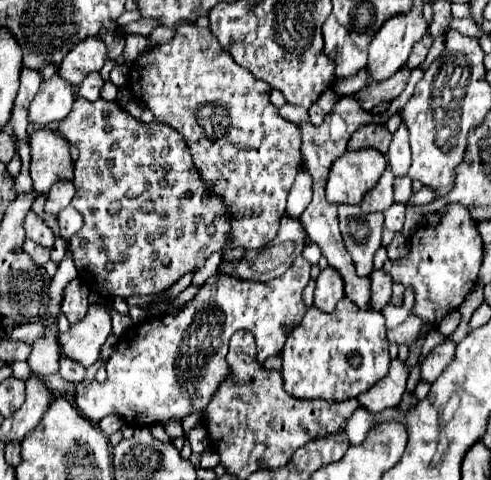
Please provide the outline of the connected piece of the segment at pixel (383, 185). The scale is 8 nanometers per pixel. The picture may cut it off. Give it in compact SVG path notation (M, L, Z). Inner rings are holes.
M387 166L385 172L381 174L381 180L377 182L377 186L366 193L360 205L364 212L385 212L391 204L393 204L393 172Z

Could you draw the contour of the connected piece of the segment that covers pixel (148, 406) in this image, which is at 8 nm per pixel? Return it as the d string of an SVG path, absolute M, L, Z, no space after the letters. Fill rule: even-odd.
M299 256L293 262L293 268L289 268L283 276L271 280L271 282L245 282L235 280L225 274L211 276L205 286L199 290L199 294L185 304L185 308L177 316L157 316L145 320L145 324L133 326L129 332L125 332L119 338L119 344L115 352L111 354L107 368L107 380L97 382L91 380L87 384L79 384L75 390L75 402L81 410L81 414L91 420L99 422L101 418L115 414L121 416L131 426L151 426L161 422L181 422L185 416L193 412L203 412L209 404L209 398L217 392L219 384L231 374L229 364L225 360L229 338L237 330L249 330L257 342L257 362L263 364L269 356L277 356L283 350L283 344L287 340L287 334L295 328L295 324L305 316L307 308L301 300L303 288L309 282L309 270L311 264Z

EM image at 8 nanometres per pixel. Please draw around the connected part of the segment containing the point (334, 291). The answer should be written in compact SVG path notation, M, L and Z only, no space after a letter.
M331 266L321 270L319 278L315 280L315 306L323 312L333 312L337 302L345 296L343 294L343 280L339 272Z

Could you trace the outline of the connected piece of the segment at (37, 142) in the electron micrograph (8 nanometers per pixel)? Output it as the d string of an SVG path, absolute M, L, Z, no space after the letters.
M39 128L29 136L31 166L29 174L33 188L47 194L57 180L73 180L73 162L69 142L49 128Z

